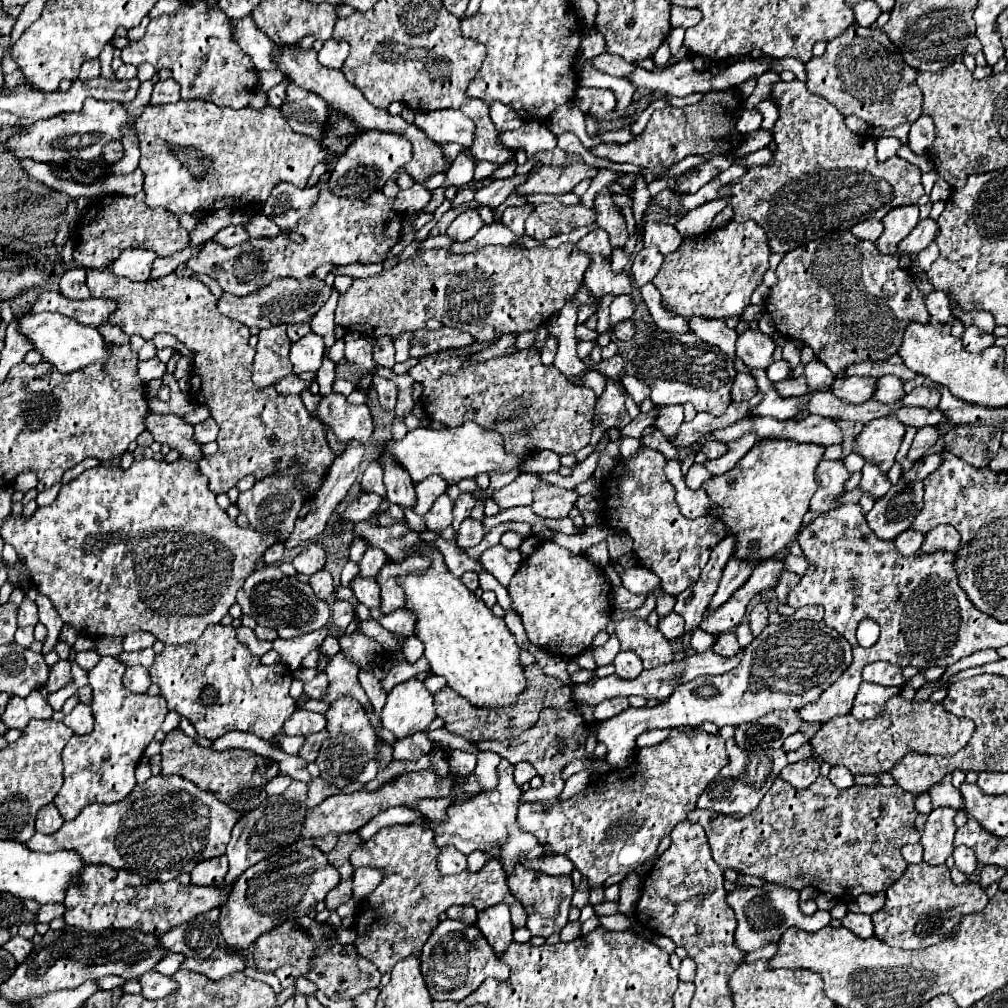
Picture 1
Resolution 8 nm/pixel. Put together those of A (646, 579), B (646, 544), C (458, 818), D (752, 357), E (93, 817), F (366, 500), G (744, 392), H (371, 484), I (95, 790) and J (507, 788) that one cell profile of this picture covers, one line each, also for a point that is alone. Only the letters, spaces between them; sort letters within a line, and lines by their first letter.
A
B
C J
D
E
F
G
H
I

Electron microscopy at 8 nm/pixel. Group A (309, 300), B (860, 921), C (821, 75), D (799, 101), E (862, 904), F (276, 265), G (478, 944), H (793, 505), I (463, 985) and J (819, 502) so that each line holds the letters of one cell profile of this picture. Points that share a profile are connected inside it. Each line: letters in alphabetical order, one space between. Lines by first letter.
A
B
C
D
E
F
G I
H
J

